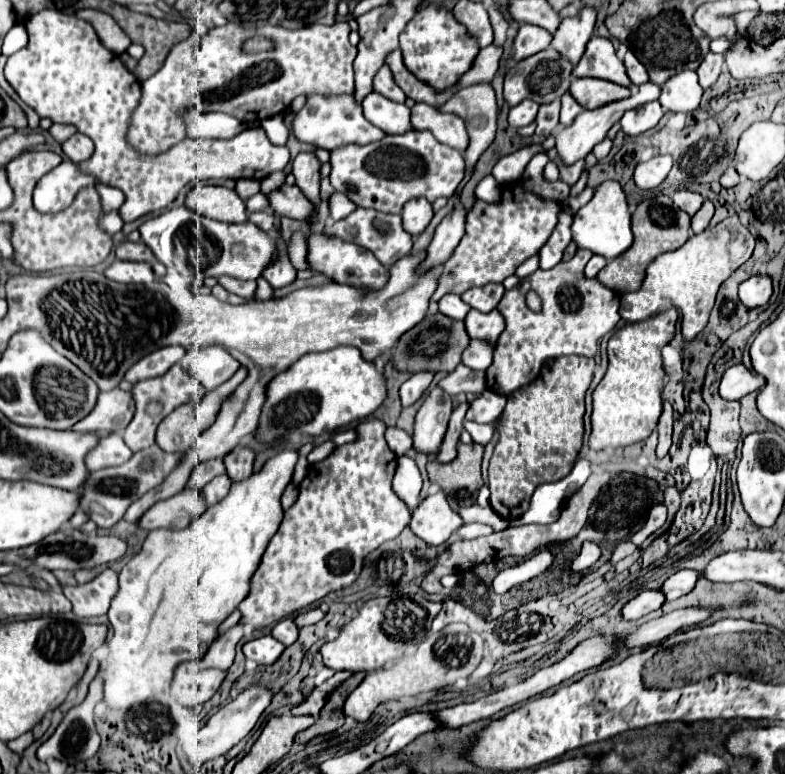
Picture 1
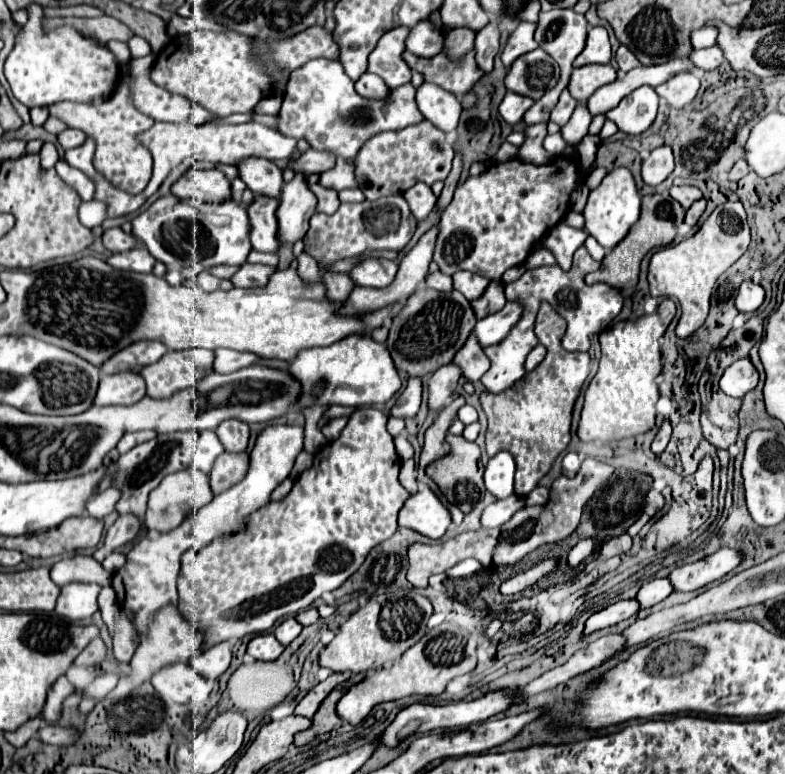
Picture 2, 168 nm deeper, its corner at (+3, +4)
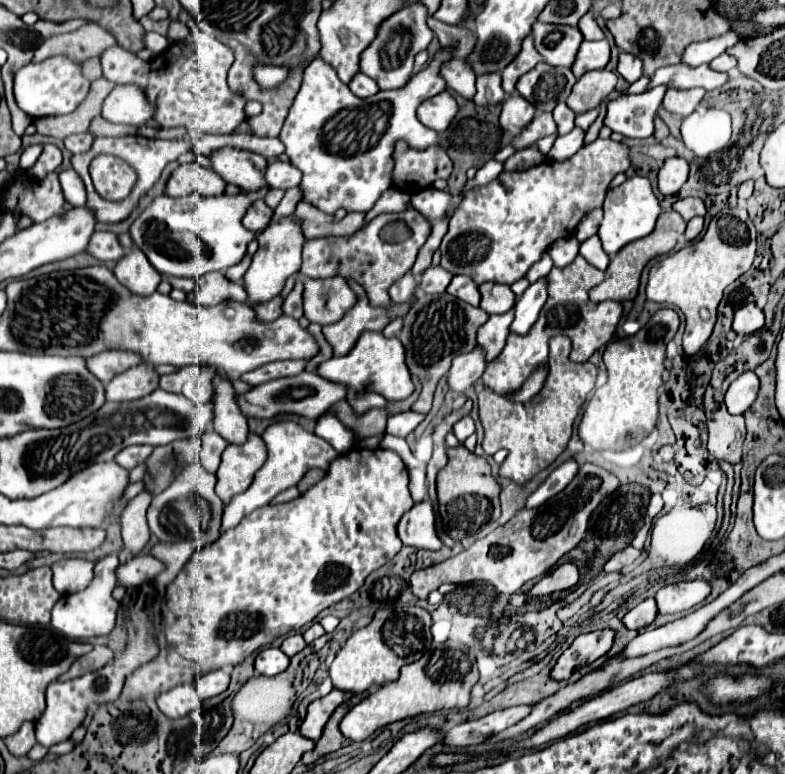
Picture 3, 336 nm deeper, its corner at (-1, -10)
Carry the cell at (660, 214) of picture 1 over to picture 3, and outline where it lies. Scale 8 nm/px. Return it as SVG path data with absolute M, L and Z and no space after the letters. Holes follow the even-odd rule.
M664 211L658 217L656 229L646 239L638 239L638 243L630 243L630 247L622 247L622 251L618 251L618 255L610 261L610 265L606 269L606 279L590 291L590 299L592 301L606 301L606 299L632 301L638 293L638 281L640 281L640 273L642 273L644 265L654 257L670 253L674 249L678 237L684 233L684 229L686 229L686 221L676 211Z

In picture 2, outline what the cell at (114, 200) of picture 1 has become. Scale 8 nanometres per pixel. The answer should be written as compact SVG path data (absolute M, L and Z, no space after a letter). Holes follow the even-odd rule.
M60 161L56 165L56 173L60 175L62 181L68 181L68 185L72 185L80 193L82 201L92 201L94 199L94 195L96 195L96 183L88 175L84 175L78 169L70 169L64 161Z

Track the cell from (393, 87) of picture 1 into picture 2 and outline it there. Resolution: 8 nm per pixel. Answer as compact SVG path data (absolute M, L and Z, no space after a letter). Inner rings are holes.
M392 29L382 37L376 45L376 49L370 53L368 59L368 71L382 77L384 83L390 89L398 89L400 85L406 85L412 77L410 69L406 69L406 63L402 61L402 51L404 51L404 39L410 29Z

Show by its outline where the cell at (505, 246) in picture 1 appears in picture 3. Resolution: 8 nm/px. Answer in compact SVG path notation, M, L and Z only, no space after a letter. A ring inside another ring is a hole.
M598 137L596 141L584 145L574 157L562 163L544 161L538 167L534 165L524 171L500 173L500 177L496 177L488 185L468 191L460 207L450 217L448 233L444 235L440 245L442 251L440 265L446 267L446 271L450 271L452 275L468 275L478 285L484 281L512 285L514 281L526 275L530 265L536 263L556 239L562 239L564 235L572 235L576 225L586 213L602 207L610 181L616 177L616 173L624 173L630 165L632 161L630 161L628 145Z

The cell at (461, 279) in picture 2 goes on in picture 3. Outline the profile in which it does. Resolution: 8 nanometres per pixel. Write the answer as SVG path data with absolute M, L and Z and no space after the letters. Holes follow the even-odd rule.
M454 275L446 291L450 295L454 295L454 297L466 301L466 303L470 303L472 307L478 307L478 303L480 303L478 285L470 277L466 277L466 275Z

